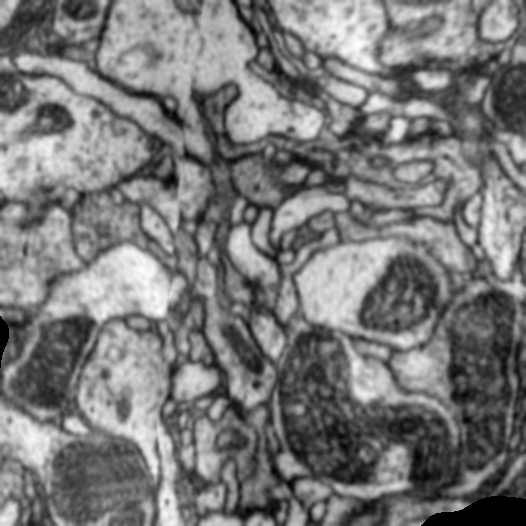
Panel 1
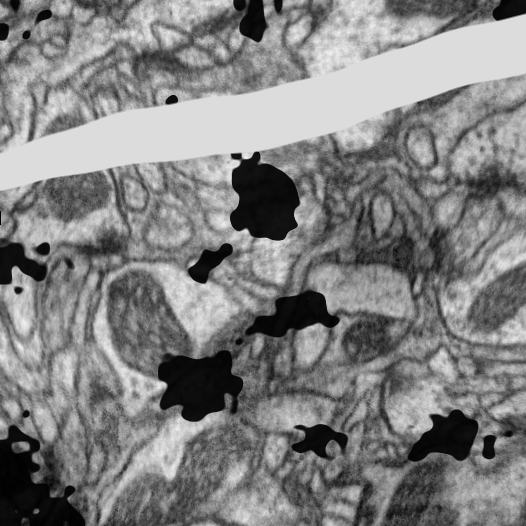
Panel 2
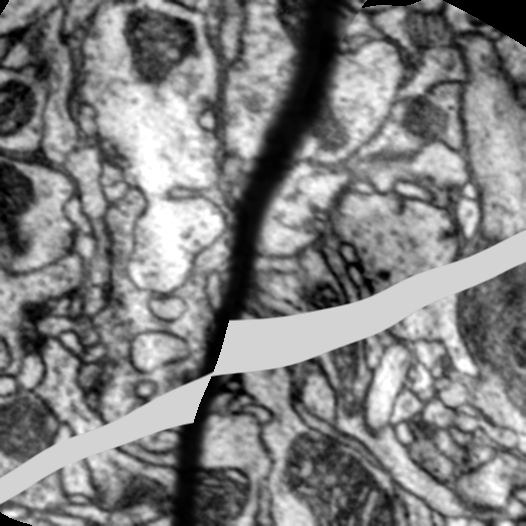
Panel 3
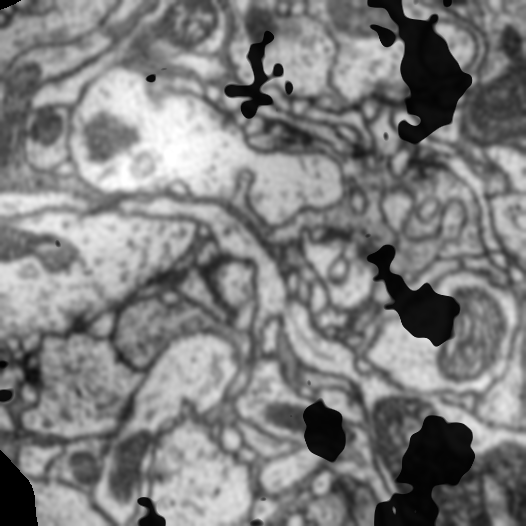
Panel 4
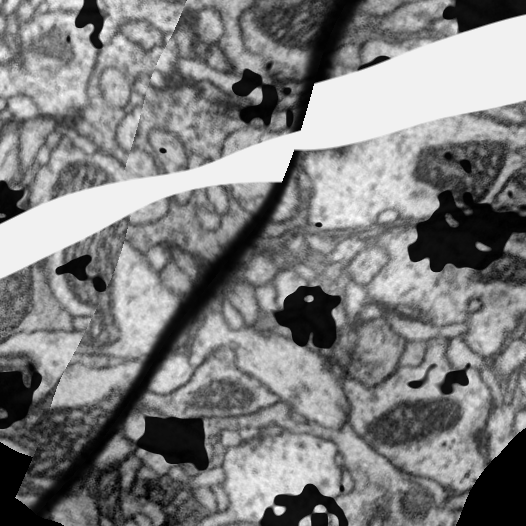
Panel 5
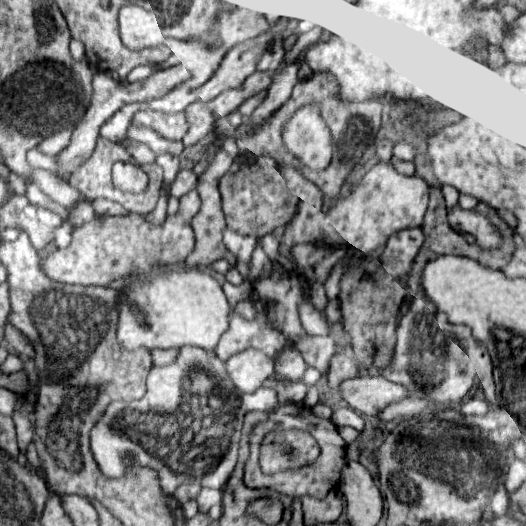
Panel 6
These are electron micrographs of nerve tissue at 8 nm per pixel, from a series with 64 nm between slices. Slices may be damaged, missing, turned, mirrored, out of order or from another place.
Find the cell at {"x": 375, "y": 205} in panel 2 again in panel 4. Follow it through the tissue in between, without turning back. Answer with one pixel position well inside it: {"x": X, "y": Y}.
{"x": 235, "y": 282}

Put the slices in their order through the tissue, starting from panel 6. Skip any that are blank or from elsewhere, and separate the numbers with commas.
6, 1, 4, 3, 5, 2

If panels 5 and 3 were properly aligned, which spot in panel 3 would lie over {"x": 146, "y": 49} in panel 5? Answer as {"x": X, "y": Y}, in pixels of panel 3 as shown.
{"x": 100, "y": 381}

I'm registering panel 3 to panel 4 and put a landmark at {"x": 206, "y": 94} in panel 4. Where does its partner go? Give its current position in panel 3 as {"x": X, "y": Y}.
{"x": 90, "y": 134}

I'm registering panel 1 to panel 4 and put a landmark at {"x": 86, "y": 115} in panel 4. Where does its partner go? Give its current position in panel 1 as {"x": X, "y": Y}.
{"x": 115, "y": 6}

